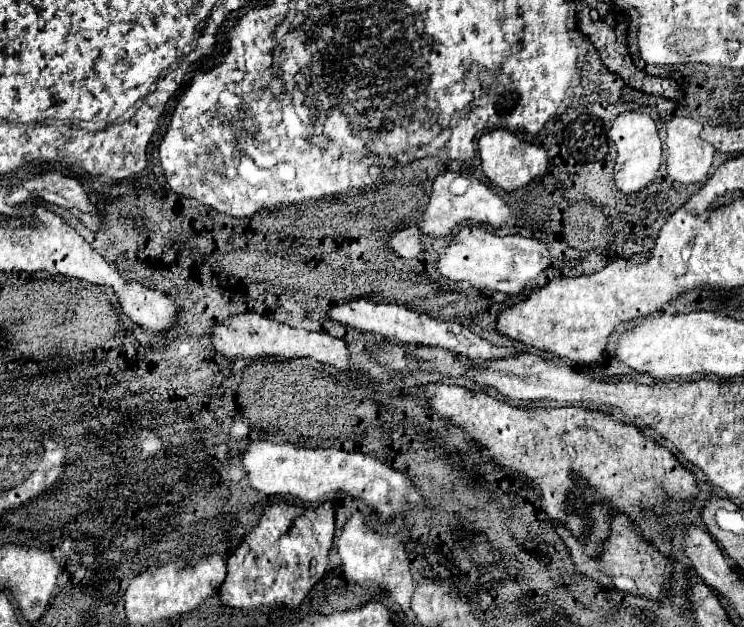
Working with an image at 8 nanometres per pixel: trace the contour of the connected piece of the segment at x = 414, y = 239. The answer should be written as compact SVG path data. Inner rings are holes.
M405 227L401 231L395 231L391 237L387 237L387 245L405 259L415 259L421 253L425 253L423 245L423 233L417 227Z

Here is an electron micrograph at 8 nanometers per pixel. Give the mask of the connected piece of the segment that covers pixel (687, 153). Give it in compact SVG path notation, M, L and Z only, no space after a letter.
M673 117L667 123L667 173L677 183L699 183L707 177L715 147L705 143L699 133L703 125L689 117Z

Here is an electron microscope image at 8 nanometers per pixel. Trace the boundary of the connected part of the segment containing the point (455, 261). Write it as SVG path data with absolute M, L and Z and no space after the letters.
M463 227L439 257L439 271L451 281L469 281L477 289L521 295L529 281L551 265L549 247L541 239L531 237L499 237L483 227Z

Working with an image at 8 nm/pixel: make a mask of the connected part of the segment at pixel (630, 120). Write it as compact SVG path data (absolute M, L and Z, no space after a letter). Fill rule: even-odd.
M623 113L615 119L609 135L617 145L617 163L615 163L617 189L621 193L639 193L645 187L649 187L661 165L661 141L657 135L655 121L649 115Z

